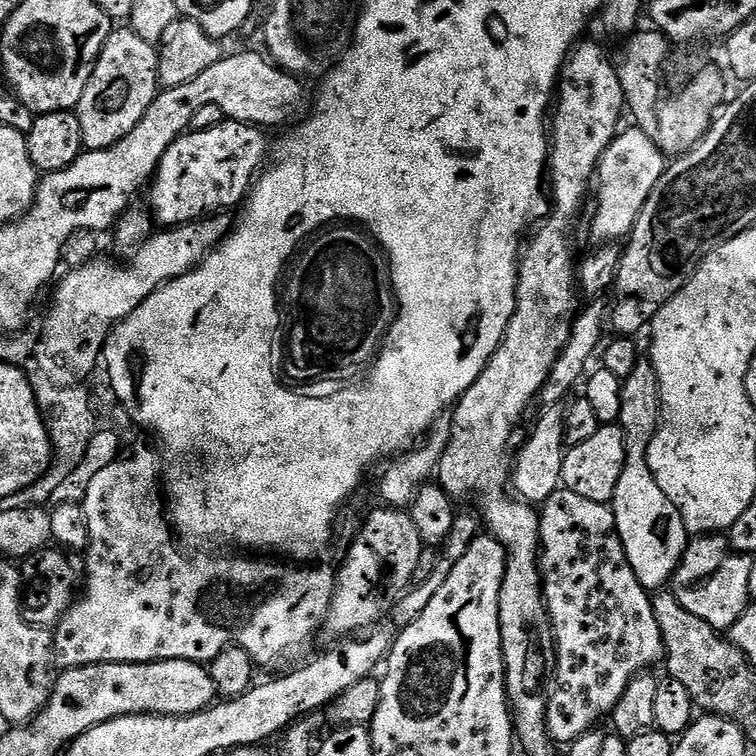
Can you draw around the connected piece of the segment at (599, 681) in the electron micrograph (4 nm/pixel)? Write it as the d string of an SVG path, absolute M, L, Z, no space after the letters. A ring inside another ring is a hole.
M563 486L556 489L554 494L539 509L540 513L540 578L544 586L544 605L548 608L548 617L552 619L552 630L556 634L556 666L554 669L554 687L547 697L548 713L546 722L548 732L557 745L567 746L582 738L587 732L593 731L600 719L611 717L612 711L618 706L626 686L630 684L637 674L643 673L651 664L661 663L664 660L664 639L662 630L658 626L658 618L654 618L652 609L652 596L649 589L638 582L630 562L626 558L626 550L622 546L622 538L616 529L616 519L608 504L590 502L590 498L582 498L582 494L574 494L569 488Z

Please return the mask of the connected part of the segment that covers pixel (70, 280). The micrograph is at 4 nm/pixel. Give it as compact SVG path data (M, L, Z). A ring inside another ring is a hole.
M216 214L203 220L191 220L188 224L177 224L167 230L153 231L152 235L131 253L128 260L128 268L124 264L115 264L112 260L92 260L89 264L80 264L73 272L68 272L64 277L59 277L60 285L52 296L52 309L48 312L48 321L45 322L44 340L42 336L42 348L49 352L56 360L64 363L64 368L73 376L73 381L80 382L83 376L88 376L96 368L96 359L101 359L105 351L109 333L115 329L127 316L131 316L150 294L154 294L163 284L170 280L176 280L192 272L202 263L208 255L220 245L220 241L230 231L229 217L224 214Z

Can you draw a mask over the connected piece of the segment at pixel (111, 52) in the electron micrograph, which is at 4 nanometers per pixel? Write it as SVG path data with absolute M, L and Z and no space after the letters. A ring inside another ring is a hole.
M117 27L106 38L90 74L90 82L86 82L86 90L82 90L82 98L74 109L80 120L84 148L90 152L102 150L126 138L126 134L138 126L142 114L146 114L157 91L157 45L138 38L131 27Z

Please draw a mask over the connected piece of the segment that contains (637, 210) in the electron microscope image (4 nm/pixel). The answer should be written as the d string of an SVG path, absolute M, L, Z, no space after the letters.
M635 126L627 128L616 135L614 142L610 142L606 154L602 154L596 167L594 177L596 209L592 212L592 236L598 240L596 242L620 242L631 233L633 226L638 222L638 214L642 214L642 206L646 206L646 198L650 198L654 186L658 186L658 178L662 178L666 167L666 157L654 141L641 128Z

